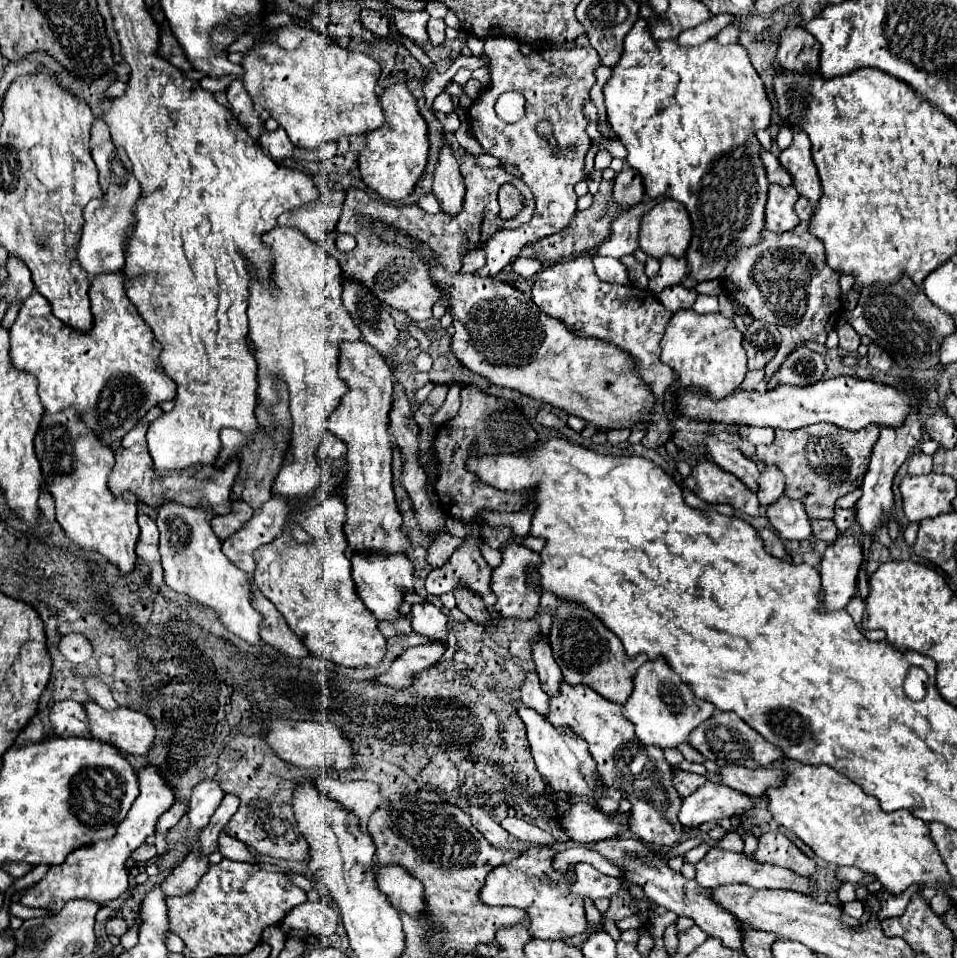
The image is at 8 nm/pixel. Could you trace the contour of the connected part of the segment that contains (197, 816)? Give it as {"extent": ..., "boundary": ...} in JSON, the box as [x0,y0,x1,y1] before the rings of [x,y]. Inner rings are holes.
{"extent":[189,778,225,832],"boundary":[[[207,778],[207,780],[199,782],[193,788],[191,802],[189,802],[189,830],[197,832],[199,828],[205,828],[209,824],[213,812],[221,804],[223,796],[225,796],[225,792],[215,778]]]}

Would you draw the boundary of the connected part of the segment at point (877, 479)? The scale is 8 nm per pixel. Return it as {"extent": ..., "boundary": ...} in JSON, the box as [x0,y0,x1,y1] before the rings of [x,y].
{"extent":[855,406,921,536],"boundary":[[[917,406],[911,408],[909,416],[905,418],[905,422],[899,426],[899,428],[889,428],[889,426],[881,426],[881,434],[879,434],[879,440],[875,442],[873,446],[873,452],[871,452],[871,462],[869,462],[869,468],[867,468],[867,474],[863,478],[863,496],[861,500],[855,504],[857,506],[857,522],[861,524],[861,530],[863,534],[867,536],[873,536],[873,532],[877,532],[877,528],[881,526],[883,518],[885,516],[891,516],[893,512],[893,478],[895,478],[895,472],[899,470],[899,466],[907,460],[909,452],[913,450],[913,446],[921,440],[921,424],[917,420]]]}

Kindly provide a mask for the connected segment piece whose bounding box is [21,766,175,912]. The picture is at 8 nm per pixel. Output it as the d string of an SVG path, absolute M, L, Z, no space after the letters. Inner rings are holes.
M145 766L139 770L139 790L141 794L133 802L129 814L125 820L117 826L117 832L109 840L101 840L89 846L83 846L79 850L73 850L69 858L61 866L51 866L47 876L37 882L35 886L27 888L21 904L33 906L33 908L47 908L53 912L59 912L63 904L71 898L87 898L93 902L109 902L119 898L127 890L127 870L125 870L125 860L129 854L139 848L149 834L155 834L155 824L163 812L167 812L173 802L175 794L173 788L167 784L167 780L161 776L161 770L157 766Z

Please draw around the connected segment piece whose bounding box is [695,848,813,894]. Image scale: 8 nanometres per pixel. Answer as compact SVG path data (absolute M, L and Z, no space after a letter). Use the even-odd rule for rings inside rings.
M711 848L697 864L697 874L695 874L695 882L703 888L717 888L717 886L725 886L725 884L747 884L751 888L785 888L785 890L795 890L795 892L809 892L813 888L809 878L797 876L791 870L785 870L781 866L769 866L769 864L759 864L753 862L751 858L745 858L743 852L729 852L729 850L721 850L721 848Z

